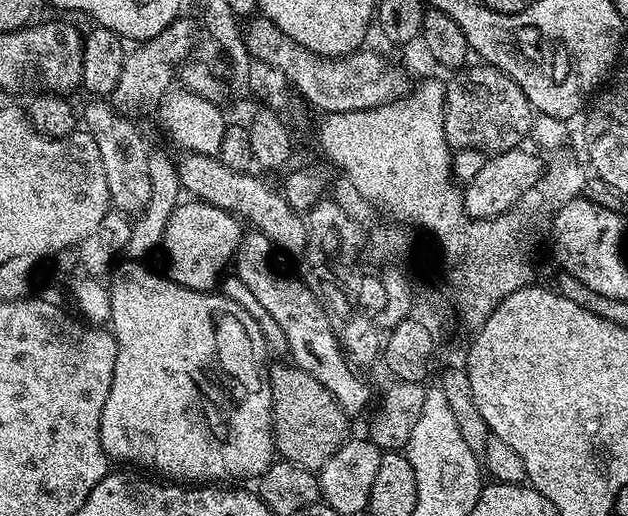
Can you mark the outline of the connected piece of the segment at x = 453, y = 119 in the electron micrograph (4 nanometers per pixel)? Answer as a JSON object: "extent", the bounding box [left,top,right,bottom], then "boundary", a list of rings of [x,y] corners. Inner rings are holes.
{"extent":[444,63,535,155],"boundary":[[[477,63],[477,66],[468,69],[456,74],[457,77],[451,83],[449,81],[444,90],[447,144],[452,150],[482,149],[491,155],[520,148],[530,136],[535,118],[535,110],[528,101],[528,97],[513,79],[489,64]]]}

